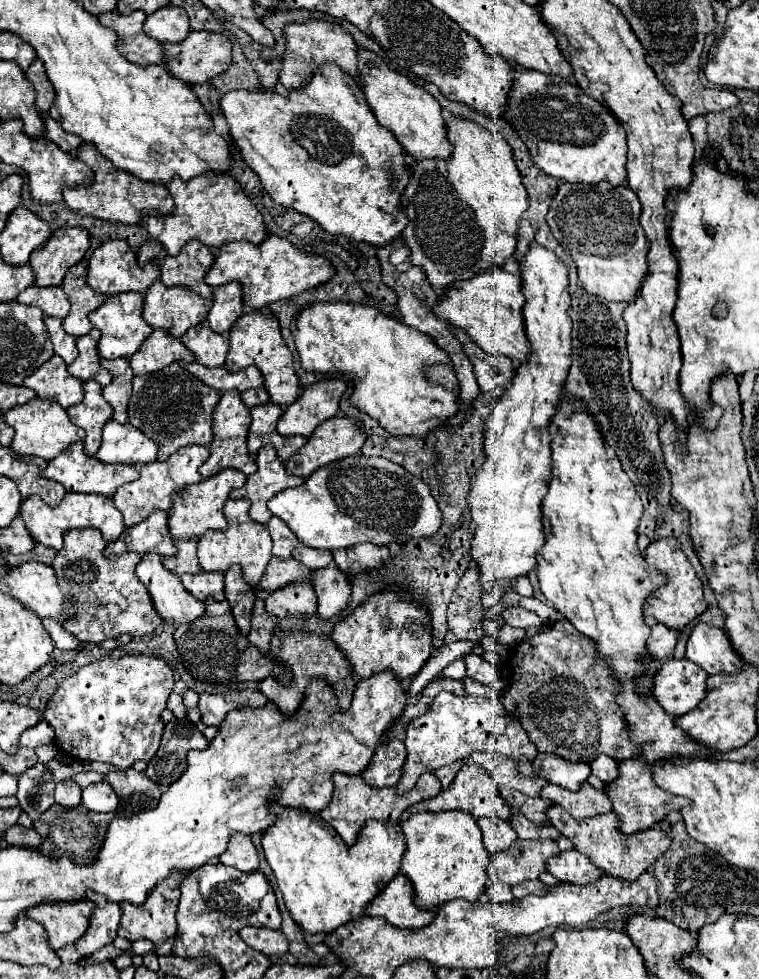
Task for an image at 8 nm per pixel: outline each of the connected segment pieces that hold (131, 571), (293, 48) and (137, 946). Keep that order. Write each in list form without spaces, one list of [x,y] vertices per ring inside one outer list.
[[[75,528],[65,532],[63,548],[55,554],[51,568],[57,572],[57,582],[63,592],[69,592],[69,600],[77,604],[77,616],[71,616],[61,624],[83,644],[99,644],[105,638],[119,634],[145,636],[163,624],[161,616],[149,600],[143,584],[137,580],[135,566],[141,560],[137,552],[127,552],[121,556],[103,556],[103,536],[97,528]]]
[[[311,20],[305,24],[289,24],[285,28],[285,38],[287,38],[287,48],[285,48],[285,60],[283,60],[283,70],[279,74],[279,82],[287,90],[297,90],[309,84],[315,70],[327,62],[341,66],[341,70],[347,72],[353,80],[361,80],[357,70],[357,44],[353,36],[347,30],[343,30],[339,24],[323,22],[323,20]]]
[[[137,940],[131,944],[131,950],[127,954],[133,956],[133,954],[147,954],[147,952],[157,952],[157,946],[149,940]]]

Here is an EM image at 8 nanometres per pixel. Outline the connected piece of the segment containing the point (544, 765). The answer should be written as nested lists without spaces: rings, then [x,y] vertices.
[[[549,754],[543,762],[541,762],[541,776],[553,784],[559,784],[563,788],[569,790],[577,790],[587,776],[591,774],[589,764],[585,762],[567,762],[561,760],[559,756]]]

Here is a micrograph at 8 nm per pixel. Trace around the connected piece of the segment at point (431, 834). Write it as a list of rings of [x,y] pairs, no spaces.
[[[459,810],[421,812],[413,814],[407,822],[401,822],[401,828],[407,842],[401,872],[411,880],[415,888],[415,904],[419,908],[435,910],[455,898],[477,902],[489,882],[489,852],[483,846],[481,832],[473,816]]]

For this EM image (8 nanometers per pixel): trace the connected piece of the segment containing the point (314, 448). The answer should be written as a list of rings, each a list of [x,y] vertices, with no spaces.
[[[349,416],[329,418],[329,420],[321,422],[321,424],[313,430],[313,434],[309,436],[309,442],[285,462],[285,468],[287,468],[287,472],[293,474],[293,476],[307,478],[307,476],[311,476],[315,470],[319,470],[321,466],[325,466],[325,464],[329,464],[329,462],[335,462],[335,460],[341,460],[341,458],[359,454],[361,448],[363,448],[363,444],[365,444],[365,438],[367,438],[367,434],[361,430],[361,426],[357,424],[357,420],[353,420],[353,418],[349,418]]]

